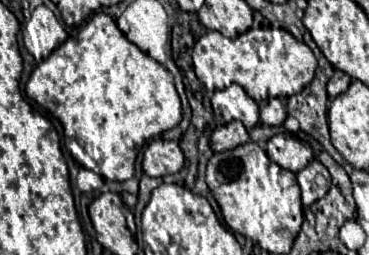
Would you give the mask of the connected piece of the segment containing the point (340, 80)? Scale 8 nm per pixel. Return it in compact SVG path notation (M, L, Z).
M334 71L334 75L330 77L330 81L328 81L326 90L328 93L328 97L330 99L334 99L334 97L338 97L338 95L342 95L348 87L350 87L350 77L344 73L344 71Z

